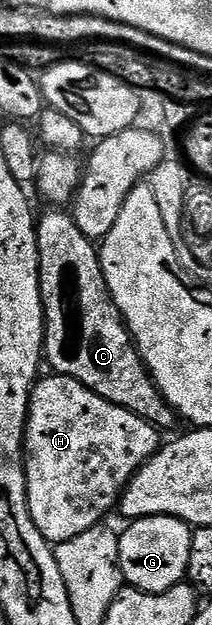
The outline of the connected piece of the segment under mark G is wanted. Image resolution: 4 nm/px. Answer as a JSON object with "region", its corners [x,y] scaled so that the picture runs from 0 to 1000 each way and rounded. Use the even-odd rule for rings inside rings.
{"region":[[[660,827],[608,835],[561,858],[561,907],[599,938],[684,949],[769,949],[877,930],[887,888],[906,882],[906,846],[840,827]]]}

